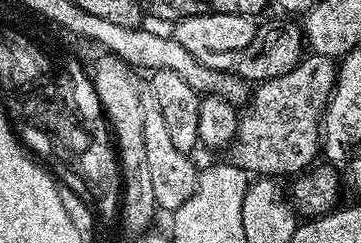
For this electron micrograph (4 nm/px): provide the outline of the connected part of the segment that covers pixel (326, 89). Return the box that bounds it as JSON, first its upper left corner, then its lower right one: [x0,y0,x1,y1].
[230,53,337,179]

